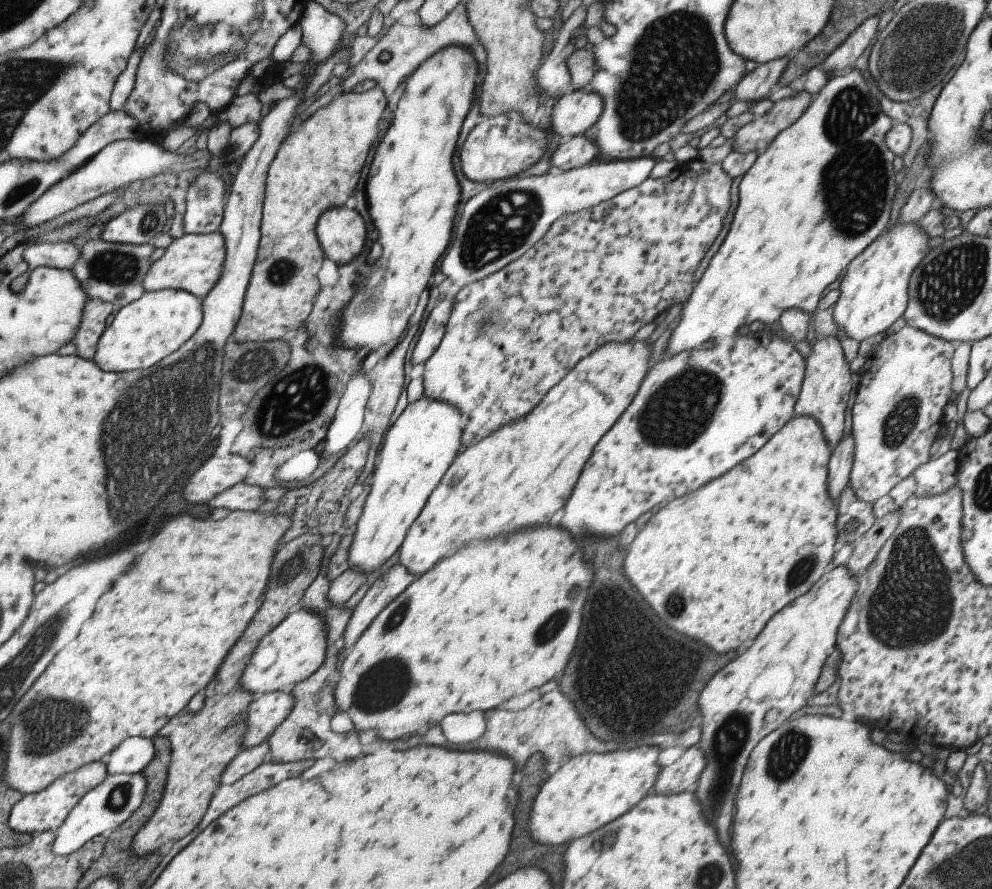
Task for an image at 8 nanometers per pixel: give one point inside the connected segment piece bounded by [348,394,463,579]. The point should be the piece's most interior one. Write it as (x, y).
(418, 449)

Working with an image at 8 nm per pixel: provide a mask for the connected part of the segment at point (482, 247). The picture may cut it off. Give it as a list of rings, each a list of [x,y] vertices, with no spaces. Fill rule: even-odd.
[[[653,156],[634,160],[596,160],[558,174],[511,177],[486,185],[464,204],[450,246],[440,262],[440,271],[462,288],[502,270],[528,252],[558,217],[592,208],[642,184],[657,161]]]

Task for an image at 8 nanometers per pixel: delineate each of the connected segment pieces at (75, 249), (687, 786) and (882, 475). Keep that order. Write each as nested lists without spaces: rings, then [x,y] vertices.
[[[69,242],[32,244],[24,250],[24,260],[32,268],[48,266],[72,270],[80,260],[80,247]]]
[[[699,745],[691,746],[673,764],[661,767],[654,784],[656,794],[680,794],[695,791],[696,782],[706,768],[706,756]]]
[[[905,325],[900,331],[885,335],[860,370],[861,380],[852,406],[854,462],[850,486],[858,500],[873,504],[918,466],[930,462],[930,446],[939,438],[944,426],[944,408],[950,402],[952,390],[951,360],[955,351],[951,341],[936,338],[923,330]]]

